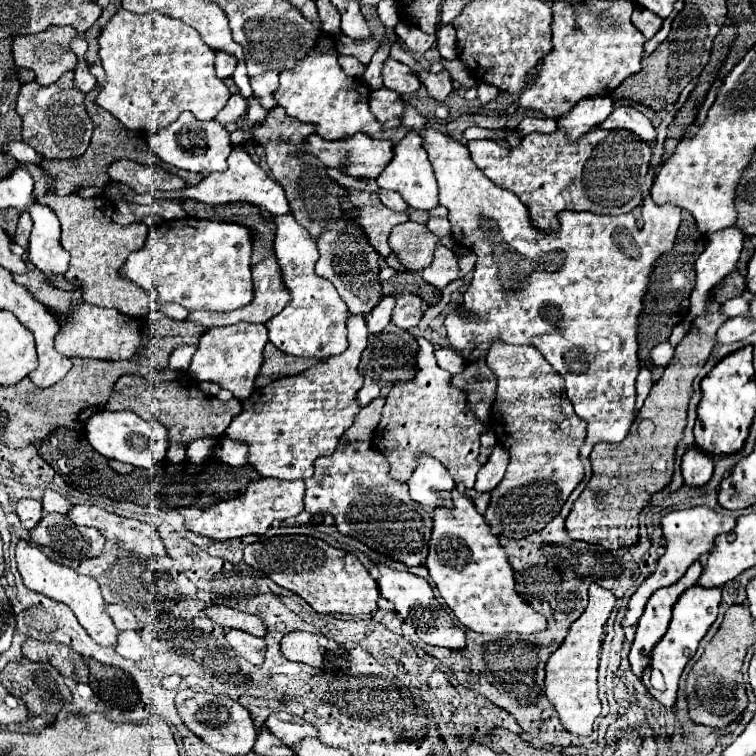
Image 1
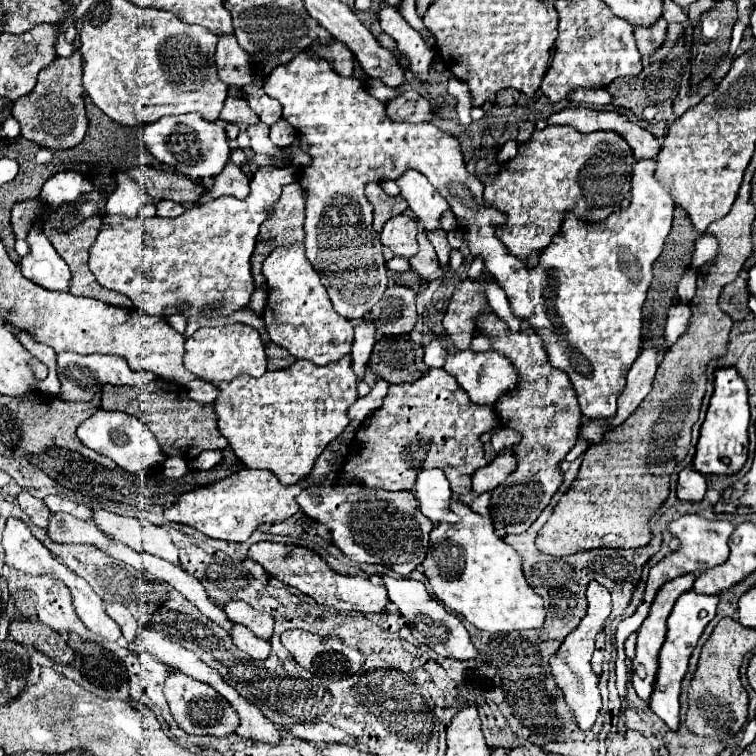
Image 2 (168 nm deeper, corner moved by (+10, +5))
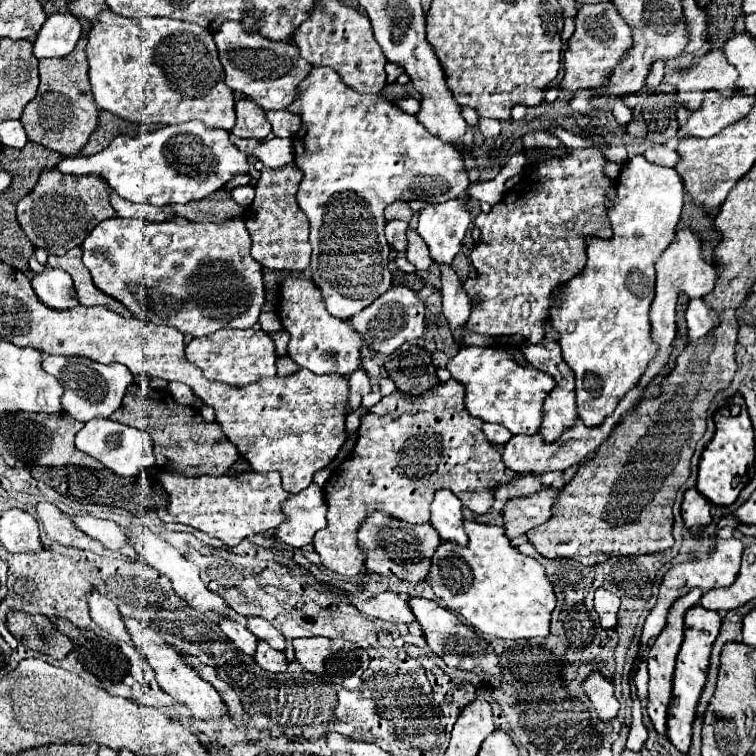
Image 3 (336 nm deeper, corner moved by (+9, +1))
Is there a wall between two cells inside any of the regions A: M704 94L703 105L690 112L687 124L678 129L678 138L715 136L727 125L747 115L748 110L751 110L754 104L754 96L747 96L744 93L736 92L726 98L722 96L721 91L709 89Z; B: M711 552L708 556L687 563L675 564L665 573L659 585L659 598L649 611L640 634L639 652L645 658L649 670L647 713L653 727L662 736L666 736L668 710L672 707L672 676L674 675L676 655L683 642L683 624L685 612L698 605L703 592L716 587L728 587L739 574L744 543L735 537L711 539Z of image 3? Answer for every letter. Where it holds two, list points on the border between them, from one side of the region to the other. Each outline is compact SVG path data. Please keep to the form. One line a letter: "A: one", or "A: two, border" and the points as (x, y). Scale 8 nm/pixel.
A: one
B: two, border (703, 591), (694, 586), (670, 605), (665, 622), (646, 653)

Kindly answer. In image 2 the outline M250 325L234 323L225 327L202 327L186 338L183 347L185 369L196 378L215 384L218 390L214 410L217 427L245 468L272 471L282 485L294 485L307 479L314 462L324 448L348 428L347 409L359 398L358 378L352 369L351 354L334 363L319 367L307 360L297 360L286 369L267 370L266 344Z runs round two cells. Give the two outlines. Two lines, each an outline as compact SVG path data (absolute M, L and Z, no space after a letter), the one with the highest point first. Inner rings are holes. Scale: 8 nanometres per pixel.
M234 323L225 327L202 327L186 338L183 347L185 369L196 375L196 378L209 383L229 382L238 376L258 378L264 375L268 366L266 344L260 333L250 325Z
M351 354L319 367L307 360L297 360L286 369L266 370L261 377L238 376L229 382L215 383L218 390L214 410L217 427L245 468L272 471L282 485L294 485L307 479L314 462L324 448L348 428L347 409L359 398L358 378L352 369Z

